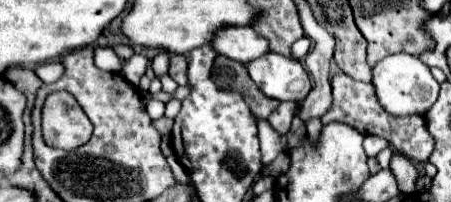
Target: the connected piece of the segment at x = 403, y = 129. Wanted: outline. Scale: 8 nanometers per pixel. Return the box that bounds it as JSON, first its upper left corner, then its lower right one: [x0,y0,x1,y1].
[321,73,433,161]

